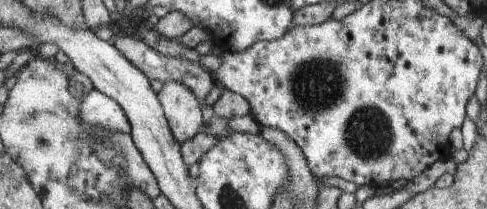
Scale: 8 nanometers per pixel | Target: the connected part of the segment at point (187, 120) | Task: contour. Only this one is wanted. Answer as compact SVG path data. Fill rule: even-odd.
M175 79L165 81L158 93L170 129L179 145L195 137L203 127L202 104L195 96L187 85Z

